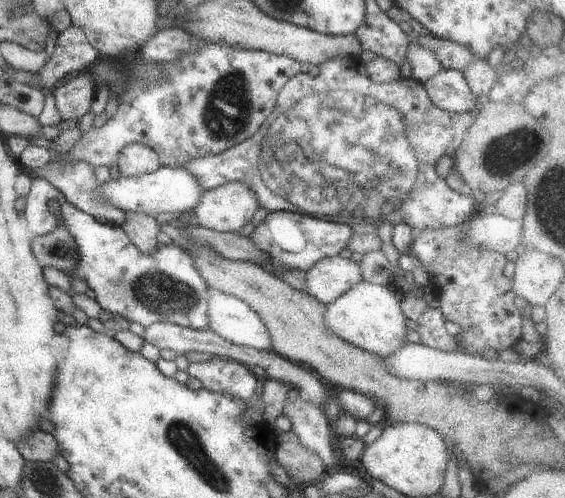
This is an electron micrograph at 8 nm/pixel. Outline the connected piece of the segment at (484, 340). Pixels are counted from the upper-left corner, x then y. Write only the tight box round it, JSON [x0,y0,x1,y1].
[407,223,522,356]

